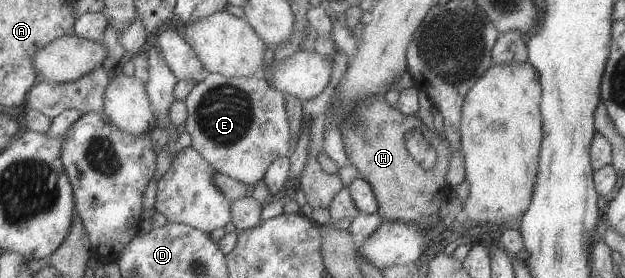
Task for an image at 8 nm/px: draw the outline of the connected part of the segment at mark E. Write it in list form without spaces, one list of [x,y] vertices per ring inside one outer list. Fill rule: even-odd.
[[[206,73],[203,80],[200,83],[196,83],[183,100],[185,107],[187,108],[187,117],[183,125],[185,131],[191,136],[191,147],[204,157],[204,160],[212,166],[216,173],[222,173],[223,175],[229,176],[230,178],[243,182],[245,185],[249,186],[253,186],[255,182],[258,182],[263,177],[268,165],[272,164],[274,160],[288,156],[291,147],[291,136],[289,133],[289,124],[287,121],[283,94],[278,90],[273,89],[267,83],[268,82],[258,75],[252,77],[224,77],[217,73]]]

